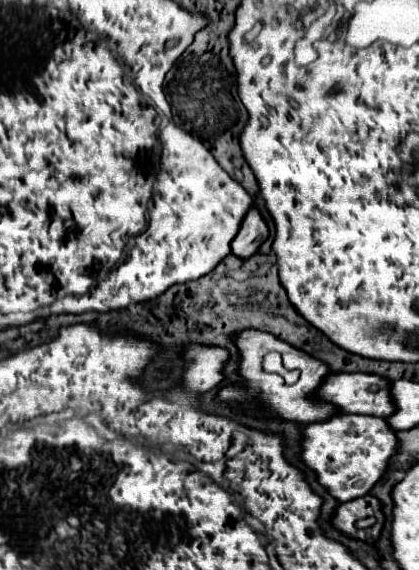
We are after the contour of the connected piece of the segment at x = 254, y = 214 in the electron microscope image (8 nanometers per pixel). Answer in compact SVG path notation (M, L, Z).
M251 207L251 211L247 213L247 217L241 223L239 233L235 235L233 243L231 243L231 253L239 255L241 259L249 259L251 255L257 253L259 245L267 239L267 225L261 217L261 213Z

